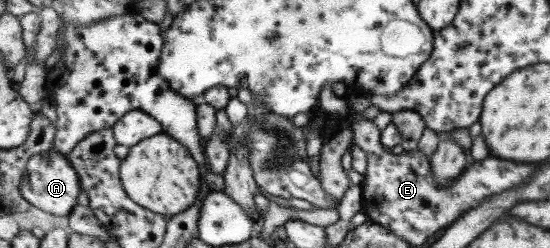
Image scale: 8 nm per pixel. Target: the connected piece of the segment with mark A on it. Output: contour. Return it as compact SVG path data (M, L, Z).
M51 148L50 151L35 155L30 160L29 168L25 176L25 181L21 186L22 196L26 201L46 212L58 216L69 216L78 206L78 196L82 188L82 180L79 172L73 166L73 162L64 153Z

